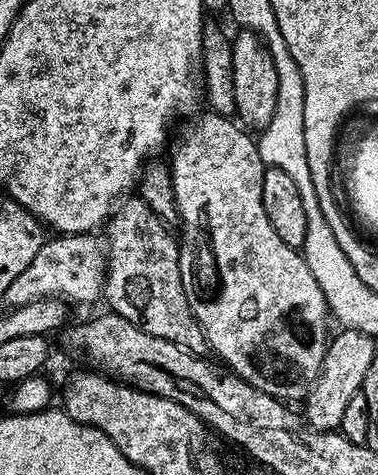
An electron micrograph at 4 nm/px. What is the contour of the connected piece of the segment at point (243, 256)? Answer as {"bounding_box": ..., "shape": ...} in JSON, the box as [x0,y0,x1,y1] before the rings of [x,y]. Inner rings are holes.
{"bounding_box":[169,112,329,404],"shape":[[[214,112],[206,113],[192,117],[188,121],[192,122],[180,132],[175,147],[173,147],[174,142],[170,147],[172,150],[169,165],[173,176],[173,192],[177,196],[178,221],[183,222],[183,238],[181,234],[181,241],[179,242],[181,284],[185,288],[185,296],[189,300],[191,310],[201,324],[203,335],[207,337],[208,347],[213,351],[213,354],[215,350],[216,356],[214,355],[214,357],[230,373],[237,375],[238,378],[244,378],[253,388],[257,388],[274,398],[295,404],[307,397],[312,384],[318,380],[319,374],[323,371],[323,361],[327,355],[329,341],[329,333],[327,334],[329,311],[325,292],[321,292],[321,284],[317,284],[317,280],[313,280],[313,272],[309,272],[309,264],[305,264],[302,253],[296,247],[285,244],[285,240],[281,240],[281,236],[277,236],[277,232],[273,232],[273,224],[269,224],[269,216],[265,216],[265,204],[261,204],[261,180],[265,167],[259,155],[256,139],[238,121],[232,120],[228,115]],[[199,265],[203,265],[199,270],[199,282],[204,286],[204,290],[198,290],[195,287],[195,269]]]}

